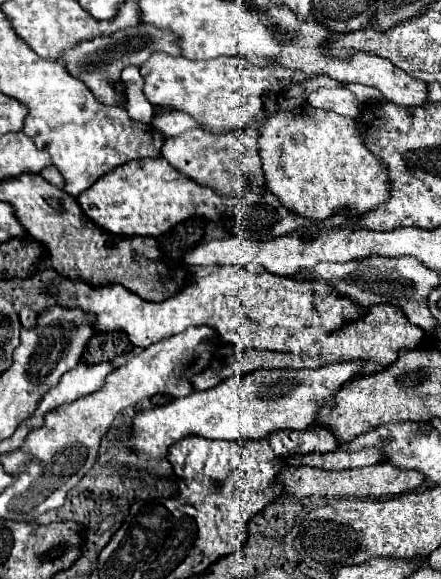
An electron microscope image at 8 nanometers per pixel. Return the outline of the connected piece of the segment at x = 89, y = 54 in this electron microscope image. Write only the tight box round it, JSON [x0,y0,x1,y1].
[63,24,179,106]

